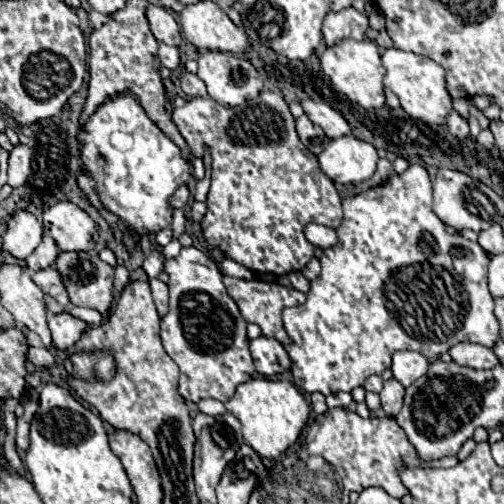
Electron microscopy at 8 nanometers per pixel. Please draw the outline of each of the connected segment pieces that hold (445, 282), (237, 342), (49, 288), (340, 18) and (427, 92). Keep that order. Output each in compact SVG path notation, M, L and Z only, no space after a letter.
M410 165L402 175L392 173L388 183L374 185L366 191L360 191L354 197L344 197L342 209L344 209L344 219L340 223L340 227L336 229L338 243L324 251L324 255L320 259L322 273L318 279L312 281L310 291L306 295L306 303L296 305L296 307L288 307L282 311L284 329L290 335L290 339L294 341L294 345L288 347L288 355L292 359L292 375L294 375L296 387L300 387L308 393L318 391L322 395L330 395L330 393L338 393L338 391L350 393L354 387L364 385L364 381L370 375L382 375L382 371L392 365L392 353L394 351L410 349L410 351L418 351L418 353L426 355L430 361L436 361L438 355L446 353L452 345L456 345L460 341L472 341L472 343L480 343L484 347L492 347L500 339L500 333L498 333L500 327L498 327L498 319L494 315L494 299L490 297L488 281L486 281L490 257L478 243L468 241L462 235L454 235L454 233L446 231L444 221L432 211L432 183L430 183L428 171L422 165Z
M182 247L180 255L174 259L168 259L164 265L166 273L170 275L168 287L170 287L170 311L162 317L160 337L166 353L172 357L172 361L180 367L180 395L186 401L198 403L198 399L218 399L228 401L234 395L234 389L246 381L252 379L256 373L250 351L248 351L248 339L246 339L246 321L242 319L236 303L228 297L224 287L223 274L217 263L214 263L206 253L202 253L196 247Z
M54 267L32 273L32 279L44 291L44 299L46 299L48 311L62 313L62 311L68 309L70 299L66 297L66 287L64 287L62 277L58 277L58 271Z
M348 7L344 11L328 11L328 15L324 17L324 41L326 45L334 45L340 39L364 39L366 37L366 27L368 27L368 17L360 11L356 11L354 7Z
M394 47L384 51L382 65L386 69L384 85L398 95L402 109L412 119L420 119L428 125L432 125L432 123L442 125L446 121L446 115L452 109L452 97L446 89L446 69L442 69L442 65L438 65L436 61L430 61L430 57L406 53L406 51L400 51Z

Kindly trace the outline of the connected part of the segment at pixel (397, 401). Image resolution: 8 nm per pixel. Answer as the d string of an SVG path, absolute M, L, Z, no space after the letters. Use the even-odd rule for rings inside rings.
M390 379L384 383L384 389L380 393L380 399L382 399L382 409L386 415L390 417L396 417L402 409L402 399L404 399L404 387L396 381L396 379Z

